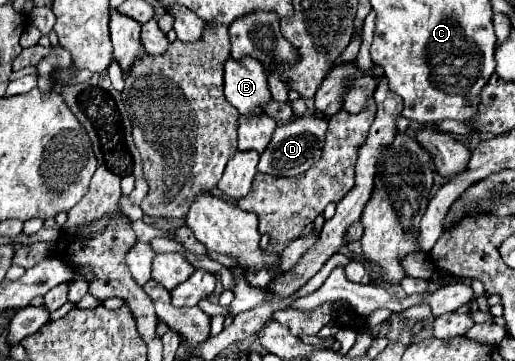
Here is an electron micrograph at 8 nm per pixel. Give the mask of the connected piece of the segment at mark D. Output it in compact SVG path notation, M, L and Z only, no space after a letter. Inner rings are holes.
M296 117L284 125L278 125L276 131L272 133L272 139L266 151L260 155L258 171L274 175L274 177L296 177L304 173L312 165L312 161L320 159L326 127L328 127L328 121L320 117Z

